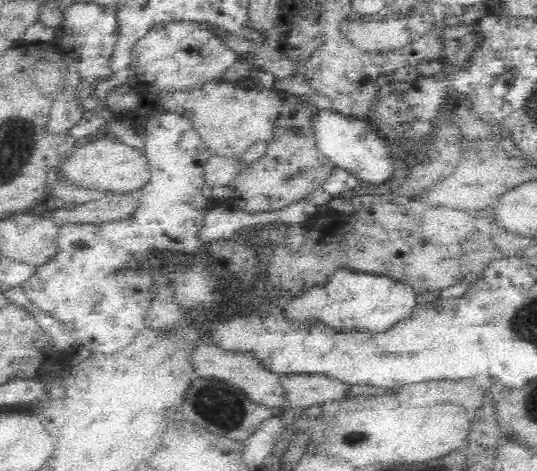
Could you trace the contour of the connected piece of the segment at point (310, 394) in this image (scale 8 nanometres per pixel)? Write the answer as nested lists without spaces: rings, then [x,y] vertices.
[[[282,375],[280,377],[288,402],[301,408],[321,405],[327,401],[341,401],[347,398],[346,391],[351,385],[330,378],[327,375]]]

